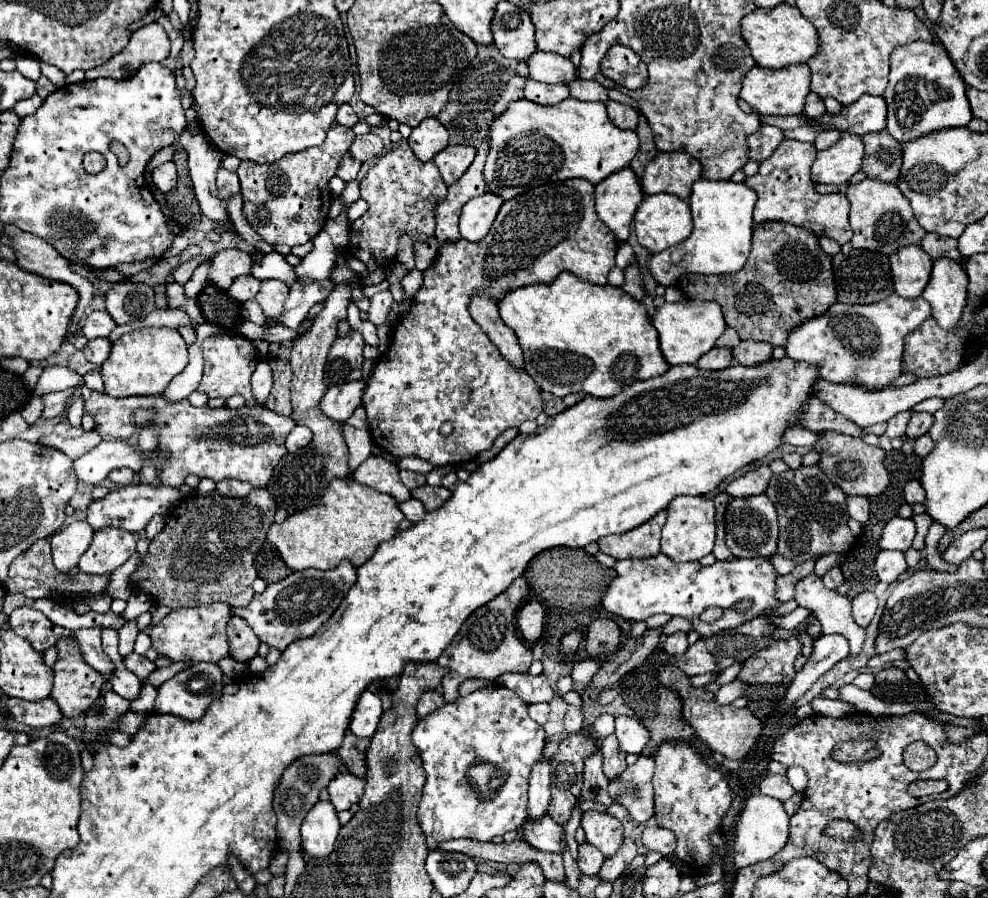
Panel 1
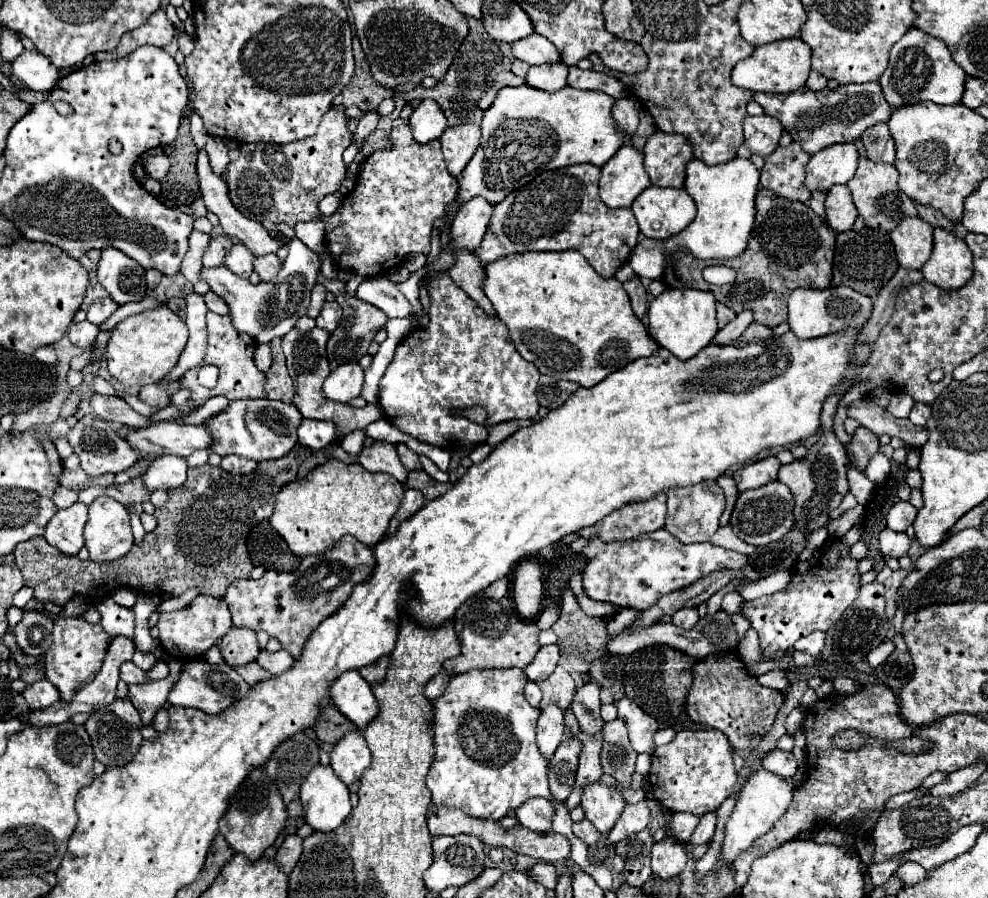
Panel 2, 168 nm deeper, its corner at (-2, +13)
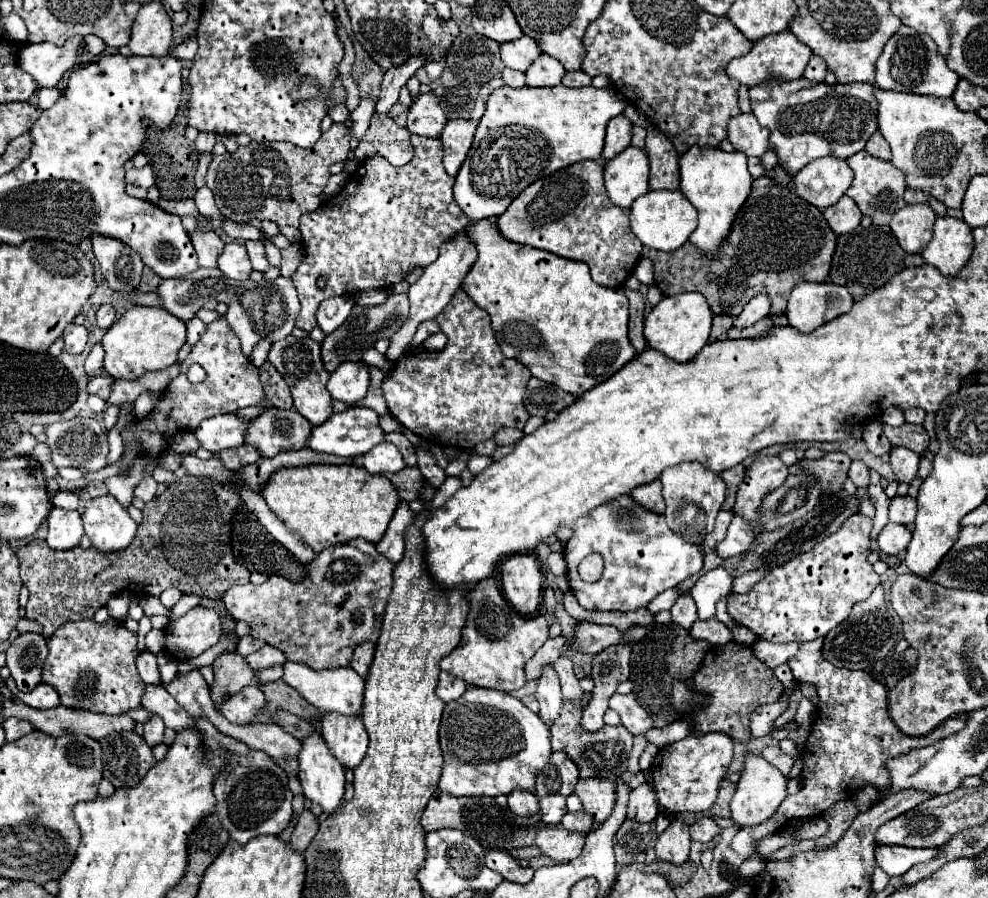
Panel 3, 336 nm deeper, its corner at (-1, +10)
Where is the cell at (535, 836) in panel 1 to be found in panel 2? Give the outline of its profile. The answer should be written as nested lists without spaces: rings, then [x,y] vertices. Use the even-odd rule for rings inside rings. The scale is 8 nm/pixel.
[[[534,798],[528,800],[522,808],[516,810],[516,818],[522,826],[534,830],[534,832],[550,832],[552,830],[552,818],[554,818],[554,806],[546,798]]]

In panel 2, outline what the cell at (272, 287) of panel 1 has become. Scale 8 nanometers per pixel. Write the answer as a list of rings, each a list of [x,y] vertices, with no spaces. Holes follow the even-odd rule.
[[[274,254],[274,256],[264,256],[264,258],[256,258],[254,260],[254,272],[260,276],[262,282],[270,282],[278,276],[282,264],[280,264],[280,258]]]

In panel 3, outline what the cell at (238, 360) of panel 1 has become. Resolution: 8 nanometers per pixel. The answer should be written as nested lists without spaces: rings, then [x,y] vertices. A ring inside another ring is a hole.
[[[225,317],[217,319],[215,323],[207,325],[205,335],[193,345],[191,353],[181,363],[179,375],[161,393],[155,409],[145,417],[139,417],[139,419],[135,417],[131,423],[127,423],[123,427],[121,437],[123,437],[125,449],[135,445],[135,455],[123,473],[129,473],[133,463],[143,455],[155,457],[155,459],[161,457],[169,449],[175,433],[195,431],[199,427],[199,421],[213,417],[217,413],[233,413],[233,411],[251,407],[251,405],[259,403],[263,399],[263,395],[265,393],[263,393],[263,385],[259,381],[257,367],[253,367],[253,363],[249,363],[249,359],[245,359],[245,355],[241,355],[241,343],[239,343],[237,335],[233,333],[233,329],[229,327],[229,323],[225,321]],[[193,363],[199,363],[205,369],[207,377],[203,383],[193,385],[187,379],[187,369]],[[177,419],[185,419],[187,423],[177,423]]]

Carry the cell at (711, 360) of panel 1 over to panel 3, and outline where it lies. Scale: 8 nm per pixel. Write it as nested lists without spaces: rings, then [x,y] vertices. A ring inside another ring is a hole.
[[[759,293],[757,297],[753,297],[753,299],[745,305],[745,309],[741,311],[741,315],[739,315],[737,321],[735,321],[735,327],[737,327],[737,329],[749,327],[749,325],[753,325],[755,321],[767,317],[769,311],[771,311],[771,299],[769,299],[769,295],[767,295],[767,293]]]

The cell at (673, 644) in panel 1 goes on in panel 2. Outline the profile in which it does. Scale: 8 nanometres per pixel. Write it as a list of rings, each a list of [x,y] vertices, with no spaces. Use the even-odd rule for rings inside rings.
[[[682,608],[682,610],[678,610],[678,612],[672,616],[672,624],[678,626],[678,628],[682,628],[682,630],[692,630],[698,620],[700,620],[700,618],[698,618],[696,608]]]

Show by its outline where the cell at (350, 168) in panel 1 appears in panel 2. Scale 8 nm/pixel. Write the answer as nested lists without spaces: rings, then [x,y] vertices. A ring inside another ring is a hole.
[[[368,112],[362,120],[358,120],[358,128],[356,128],[356,132],[354,132],[354,144],[358,146],[358,150],[362,150],[362,146],[364,146],[364,142],[366,142],[366,138],[370,136],[370,132],[374,132],[376,130],[376,126],[378,126],[378,120],[380,120],[380,116],[376,114],[376,112]]]

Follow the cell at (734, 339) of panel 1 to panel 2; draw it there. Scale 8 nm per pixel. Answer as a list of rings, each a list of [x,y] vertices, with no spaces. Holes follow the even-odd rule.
[[[716,304],[716,308],[718,308],[718,328],[724,328],[730,320],[734,320],[736,318],[736,314],[728,308],[728,306],[724,306],[724,304]]]

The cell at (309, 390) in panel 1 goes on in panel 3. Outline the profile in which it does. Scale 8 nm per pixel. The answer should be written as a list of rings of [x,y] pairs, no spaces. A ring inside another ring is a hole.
[[[287,335],[283,341],[275,341],[271,351],[269,351],[269,363],[273,363],[273,367],[281,373],[281,377],[287,381],[287,385],[291,387],[291,395],[293,395],[293,407],[311,423],[311,425],[321,425],[325,423],[325,419],[329,419],[329,415],[333,413],[331,409],[331,395],[325,389],[325,383],[329,379],[329,373],[325,371],[323,363],[321,363],[321,345],[317,341],[313,341],[311,337],[305,339],[297,339],[293,335]]]

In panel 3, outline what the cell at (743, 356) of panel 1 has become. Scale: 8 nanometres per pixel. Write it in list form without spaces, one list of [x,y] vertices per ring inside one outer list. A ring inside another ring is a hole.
[[[765,317],[765,319],[761,319],[761,321],[757,321],[755,325],[751,325],[751,327],[745,327],[745,329],[731,329],[729,331],[729,337],[731,339],[749,339],[749,337],[761,337],[763,333],[767,333],[769,329],[773,327],[773,321],[769,319],[769,317]]]

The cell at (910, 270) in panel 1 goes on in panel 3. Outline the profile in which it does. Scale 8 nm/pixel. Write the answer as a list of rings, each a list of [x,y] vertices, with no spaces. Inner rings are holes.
[[[915,203],[895,211],[889,227],[907,253],[921,253],[931,239],[935,219],[937,215],[927,203]]]

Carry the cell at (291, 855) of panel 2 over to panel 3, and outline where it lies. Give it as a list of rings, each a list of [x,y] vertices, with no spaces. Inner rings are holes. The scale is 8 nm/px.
[[[307,807],[303,809],[303,813],[301,813],[301,817],[299,817],[299,821],[297,821],[297,827],[295,827],[295,831],[293,831],[293,835],[291,835],[291,845],[293,845],[293,849],[295,851],[305,851],[307,849],[307,845],[311,843],[311,839],[315,837],[315,827],[319,827],[319,817],[315,817]]]

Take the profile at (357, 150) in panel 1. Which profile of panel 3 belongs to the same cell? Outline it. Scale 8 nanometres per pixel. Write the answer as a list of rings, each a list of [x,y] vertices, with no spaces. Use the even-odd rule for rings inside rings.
[[[335,105],[328,110],[327,114],[334,123],[345,123],[350,115],[350,111],[345,105]]]

